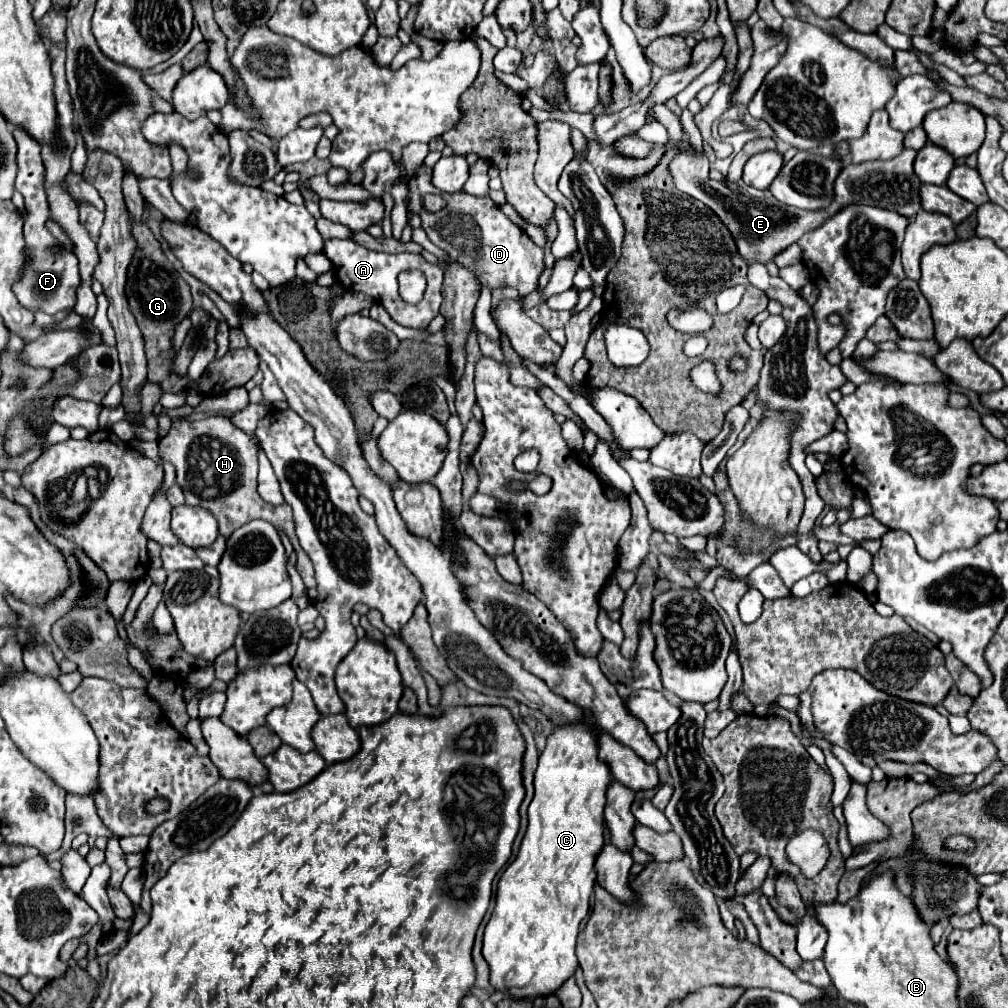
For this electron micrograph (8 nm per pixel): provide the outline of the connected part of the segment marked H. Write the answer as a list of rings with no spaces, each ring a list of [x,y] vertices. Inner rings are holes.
[[[211,416],[203,420],[173,422],[173,428],[159,440],[159,456],[169,460],[177,470],[177,482],[183,488],[189,506],[207,508],[219,522],[219,534],[229,538],[233,530],[249,520],[263,518],[271,522],[279,532],[285,532],[291,540],[297,556],[296,569],[302,580],[315,580],[310,558],[299,548],[295,536],[295,524],[291,507],[285,503],[273,506],[257,492],[257,454],[259,444],[255,436],[245,434],[227,416]]]

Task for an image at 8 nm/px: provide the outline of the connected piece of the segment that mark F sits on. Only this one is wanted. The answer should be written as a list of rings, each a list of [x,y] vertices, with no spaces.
[[[21,128],[13,130],[15,142],[17,142],[17,178],[15,178],[15,188],[23,194],[25,198],[25,208],[27,208],[27,216],[25,216],[25,242],[27,242],[27,254],[31,256],[23,278],[15,284],[15,294],[19,298],[19,302],[29,308],[29,310],[43,310],[45,314],[57,314],[61,310],[71,310],[75,306],[75,292],[81,284],[81,276],[79,276],[79,266],[77,266],[77,256],[73,252],[69,252],[63,244],[59,254],[51,254],[49,248],[55,246],[55,238],[47,232],[45,228],[45,220],[49,216],[49,206],[47,206],[47,194],[45,194],[45,186],[43,186],[43,162],[41,162],[41,146],[27,136]]]

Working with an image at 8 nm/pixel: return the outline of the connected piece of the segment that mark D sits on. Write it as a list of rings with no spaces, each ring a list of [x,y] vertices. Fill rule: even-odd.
[[[425,166],[417,168],[415,176],[409,180],[409,190],[409,210],[423,218],[421,226],[429,240],[445,250],[453,262],[461,262],[465,268],[471,268],[475,276],[479,276],[481,288],[489,288],[491,292],[497,288],[515,288],[519,296],[527,296],[539,288],[539,276],[545,268],[543,248],[521,232],[521,228],[515,226],[489,196],[475,198],[465,192],[443,194],[431,184],[431,170]],[[421,194],[441,194],[447,200],[447,206],[439,212],[425,210],[421,204]]]

